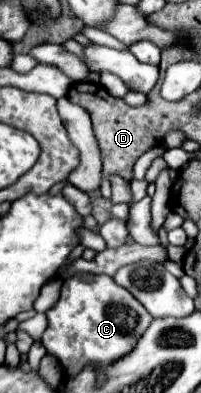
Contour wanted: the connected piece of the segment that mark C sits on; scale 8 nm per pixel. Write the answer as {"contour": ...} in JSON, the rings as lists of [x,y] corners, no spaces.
{"contour":[[[77,272],[65,278],[61,298],[47,310],[47,320],[49,326],[43,332],[41,344],[49,354],[59,358],[65,376],[73,376],[89,362],[101,362],[101,366],[105,366],[121,358],[121,354],[127,354],[153,318],[133,294],[119,286],[111,276]]]}

